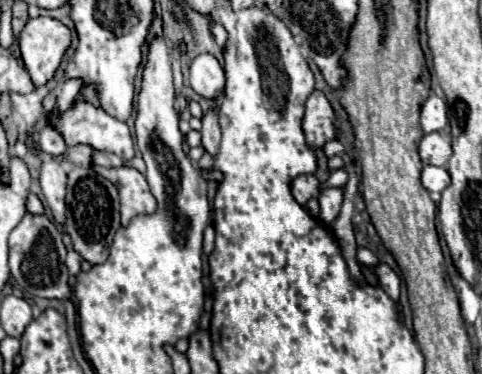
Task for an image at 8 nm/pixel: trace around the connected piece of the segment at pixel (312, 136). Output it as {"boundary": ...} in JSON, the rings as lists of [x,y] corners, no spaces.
{"boundary":[[[314,90],[304,104],[302,130],[306,136],[306,144],[316,152],[322,150],[324,144],[336,138],[336,114],[324,92]]]}

